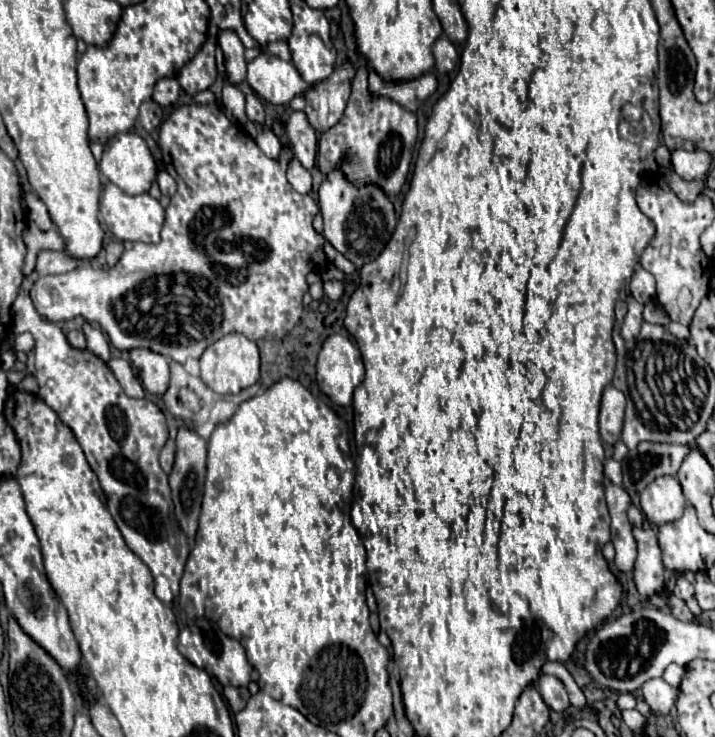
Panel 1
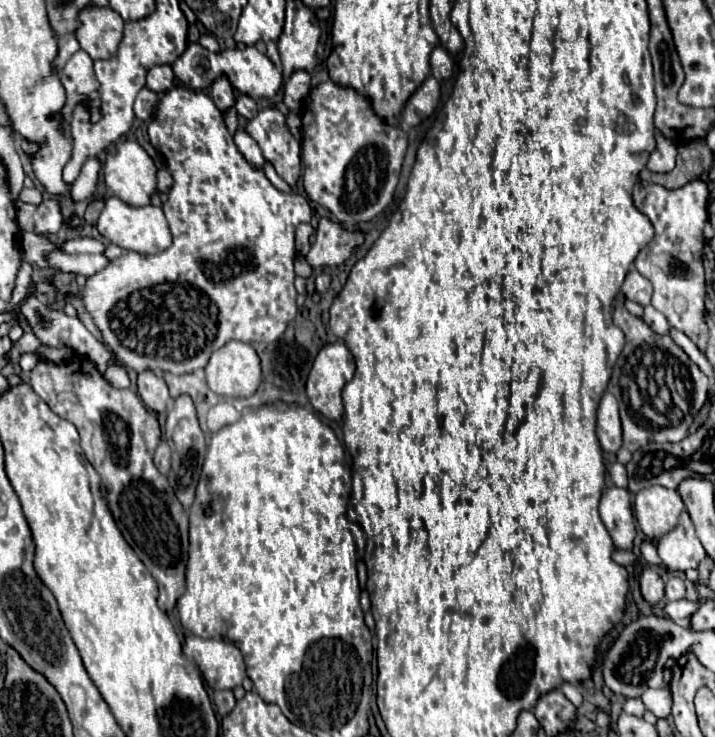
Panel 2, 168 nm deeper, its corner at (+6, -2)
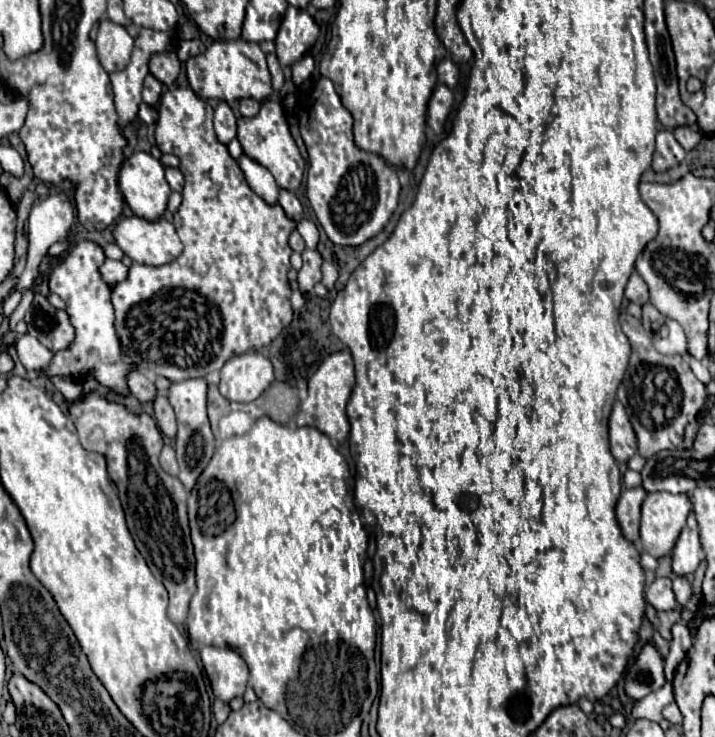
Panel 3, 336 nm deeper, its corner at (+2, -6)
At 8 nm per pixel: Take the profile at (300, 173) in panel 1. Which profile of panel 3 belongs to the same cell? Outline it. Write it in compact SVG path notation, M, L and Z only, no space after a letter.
M264 100L258 116L254 116L250 120L240 118L238 120L238 140L244 148L244 154L248 154L250 158L254 158L262 166L266 166L272 172L272 176L276 178L280 188L286 188L290 192L298 190L298 186L302 184L306 162L304 162L298 146L290 134L290 128L288 128L288 122L284 118L280 102Z

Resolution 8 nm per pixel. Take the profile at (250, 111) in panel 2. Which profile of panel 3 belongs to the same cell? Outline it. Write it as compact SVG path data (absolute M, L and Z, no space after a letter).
M246 98L246 100L240 102L240 108L238 110L240 110L242 116L254 118L258 114L258 110L260 110L260 102L258 100L252 100L252 98Z

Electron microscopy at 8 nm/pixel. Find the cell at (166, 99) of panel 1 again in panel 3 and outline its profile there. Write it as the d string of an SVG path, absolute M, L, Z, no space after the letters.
M168 52L168 54L154 54L152 60L150 60L150 74L170 86L178 74L180 74L180 60L176 58L176 52Z

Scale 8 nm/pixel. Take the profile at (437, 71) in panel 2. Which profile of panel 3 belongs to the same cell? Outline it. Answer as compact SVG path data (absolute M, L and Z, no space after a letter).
M444 58L440 64L438 64L438 82L446 84L446 86L454 86L458 82L458 68L456 64L450 60L450 58Z

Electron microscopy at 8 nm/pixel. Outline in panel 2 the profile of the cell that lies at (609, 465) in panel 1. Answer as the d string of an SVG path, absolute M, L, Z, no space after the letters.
M616 462L612 468L610 468L610 478L612 482L618 486L618 488L626 488L626 466Z

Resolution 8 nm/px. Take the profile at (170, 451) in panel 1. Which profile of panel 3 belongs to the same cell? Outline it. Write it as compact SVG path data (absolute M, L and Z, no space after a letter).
M166 444L162 448L162 454L160 454L160 464L162 464L162 470L170 476L178 476L178 462L176 462L176 456L174 456L174 448L170 444Z

